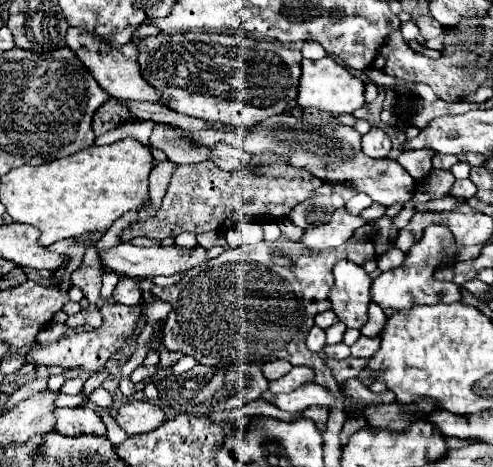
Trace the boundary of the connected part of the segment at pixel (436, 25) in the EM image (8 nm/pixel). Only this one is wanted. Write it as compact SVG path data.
M420 16L420 18L416 20L416 24L418 24L418 28L420 28L420 34L422 34L426 40L436 38L436 36L440 36L440 34L444 32L444 26L442 26L438 20L430 18L430 16Z

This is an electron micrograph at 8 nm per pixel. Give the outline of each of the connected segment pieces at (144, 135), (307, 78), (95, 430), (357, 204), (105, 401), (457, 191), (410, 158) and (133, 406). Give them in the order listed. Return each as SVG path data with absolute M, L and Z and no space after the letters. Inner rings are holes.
M151 120L123 124L99 137L96 137L94 144L97 146L103 146L124 139L126 137L132 137L138 140L141 144L147 145L149 143L149 139L153 132L154 126L155 123Z
M330 56L320 60L302 60L302 76L300 88L296 96L296 104L300 108L318 108L334 114L352 114L364 106L364 82L340 64L336 64Z
M82 404L76 408L56 408L56 432L64 436L78 436L78 434L106 434L106 426L98 412L92 410L90 404Z
M354 194L354 196L344 204L344 210L346 210L348 214L352 214L352 216L358 216L358 212L364 210L364 208L368 208L370 204L372 204L372 200L370 200L366 194Z
M100 386L94 390L89 400L99 407L109 408L113 403L113 396Z
M470 178L456 180L452 190L450 190L452 196L460 196L460 198L470 198L470 196L474 196L474 192L476 192L476 188L474 188L474 182Z
M416 150L416 152L402 152L398 158L396 158L412 178L416 180L422 180L430 174L432 170L432 152L428 150Z
M148 400L128 402L120 406L116 412L116 422L128 436L150 432L158 428L164 420L166 420L164 412L158 406L150 404Z

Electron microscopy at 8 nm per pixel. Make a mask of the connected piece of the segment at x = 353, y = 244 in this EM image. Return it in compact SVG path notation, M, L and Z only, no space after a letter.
M380 218L358 228L342 248L304 252L294 262L294 268L278 266L266 242L228 248L222 256L206 262L206 266L188 270L178 284L164 288L164 302L172 306L172 312L162 320L162 340L158 340L158 346L164 346L168 352L194 356L198 362L208 360L210 366L232 362L234 350L236 362L248 360L262 366L284 358L294 366L306 364L316 370L316 382L334 390L338 396L338 382L332 370L318 352L306 348L308 330L314 326L314 316L330 308L328 290L334 284L334 264L342 258L354 258L356 264L378 258L394 244L396 234L398 230L392 228L390 218Z

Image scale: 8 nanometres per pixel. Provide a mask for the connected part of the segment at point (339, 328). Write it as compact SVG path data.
M342 322L326 328L326 344L336 344L336 342L340 342L342 336L344 336L344 332L346 332L346 326L344 326Z

